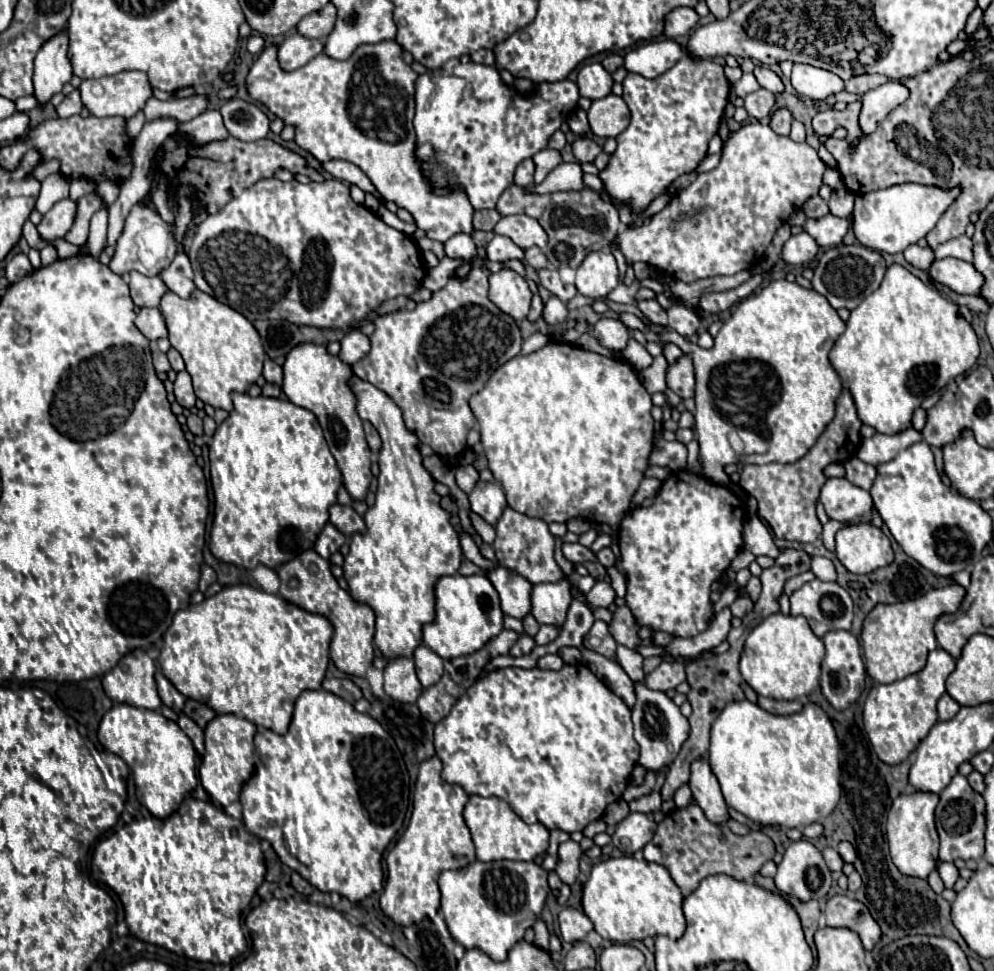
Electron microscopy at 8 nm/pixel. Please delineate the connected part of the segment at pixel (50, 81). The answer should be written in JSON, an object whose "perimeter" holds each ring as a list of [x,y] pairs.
{"perimeter":[[[67,29],[51,37],[35,57],[35,97],[45,105],[71,79],[71,61],[67,57]]]}

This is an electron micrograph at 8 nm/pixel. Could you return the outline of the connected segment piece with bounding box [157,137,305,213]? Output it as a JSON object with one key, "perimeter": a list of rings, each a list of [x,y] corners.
{"perimeter":[[[169,137],[163,147],[167,153],[157,161],[157,167],[169,177],[173,187],[179,183],[191,183],[195,187],[195,195],[191,197],[193,207],[203,205],[209,213],[221,211],[235,195],[239,195],[259,179],[273,177],[277,169],[283,167],[293,173],[293,161],[305,161],[297,153],[291,153],[289,149],[273,143],[271,139],[245,143],[235,137],[229,137],[227,141],[217,141],[203,147],[187,147],[187,143],[177,141],[177,137]]]}

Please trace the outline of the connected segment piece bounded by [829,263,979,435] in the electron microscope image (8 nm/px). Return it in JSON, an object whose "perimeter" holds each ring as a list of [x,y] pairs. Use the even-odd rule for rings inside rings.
{"perimeter":[[[897,263],[887,269],[879,289],[865,297],[851,311],[845,333],[835,341],[829,353],[831,365],[853,395],[859,419],[865,425],[875,427],[879,433],[889,435],[907,429],[911,425],[911,415],[921,405],[921,401],[943,389],[951,379],[967,373],[975,365],[977,357],[977,335],[971,323],[967,323],[959,313],[959,307]]]}

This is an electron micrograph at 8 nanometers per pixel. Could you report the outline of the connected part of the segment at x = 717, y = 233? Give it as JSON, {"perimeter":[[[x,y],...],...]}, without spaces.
{"perimeter":[[[743,125],[725,143],[721,163],[715,169],[699,173],[697,179],[687,189],[679,191],[661,213],[653,215],[641,227],[621,231],[615,237],[615,243],[621,247],[627,263],[643,261],[665,273],[673,273],[685,283],[713,275],[735,275],[745,269],[751,269],[751,275],[761,274],[762,267],[755,265],[763,261],[765,249],[775,231],[789,219],[793,211],[801,209],[807,199],[819,193],[825,169],[827,165],[823,165],[817,149],[813,149],[807,141],[797,143],[789,137],[781,137],[769,125]]]}

